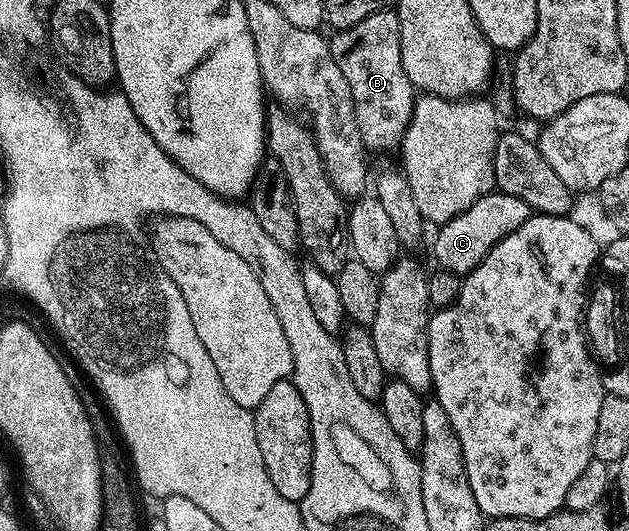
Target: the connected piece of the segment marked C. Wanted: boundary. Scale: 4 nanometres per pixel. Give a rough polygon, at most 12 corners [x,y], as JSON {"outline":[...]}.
{"outline":[[487,192],[435,229],[432,256],[463,278],[533,215]]}

